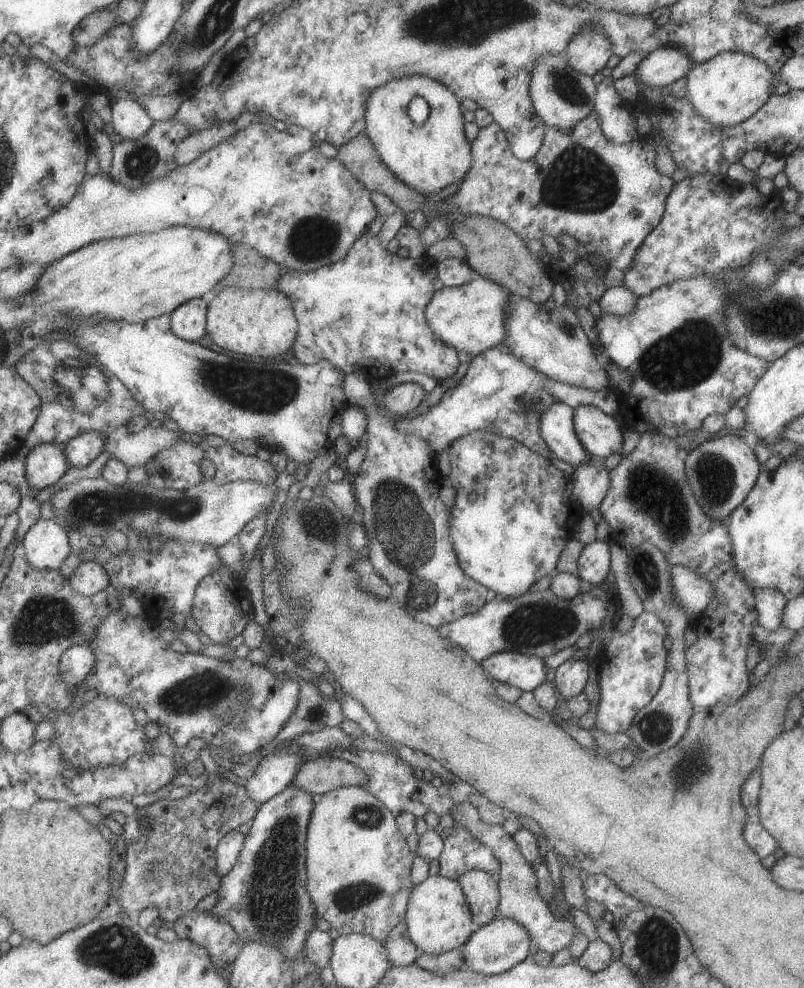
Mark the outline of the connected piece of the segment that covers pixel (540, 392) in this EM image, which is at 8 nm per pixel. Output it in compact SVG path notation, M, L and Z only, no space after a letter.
M497 344L472 358L467 372L455 387L450 386L439 404L429 407L425 414L415 418L401 417L392 423L395 430L415 434L429 442L436 457L451 445L455 438L481 430L519 442L534 454L554 461L551 452L539 435L538 416L556 401L544 388L547 378L537 370L523 364L511 354L505 344Z

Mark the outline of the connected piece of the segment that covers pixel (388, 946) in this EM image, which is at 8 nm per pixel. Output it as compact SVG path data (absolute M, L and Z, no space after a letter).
M399 922L383 941L388 963L391 967L403 967L414 963L416 960L413 942L407 935L404 922Z

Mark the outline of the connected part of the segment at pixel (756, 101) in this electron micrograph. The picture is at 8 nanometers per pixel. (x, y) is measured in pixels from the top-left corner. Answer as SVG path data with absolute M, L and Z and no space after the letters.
M721 52L714 58L694 64L685 76L685 98L694 113L711 126L735 126L750 118L773 93L771 70L757 58L739 52Z

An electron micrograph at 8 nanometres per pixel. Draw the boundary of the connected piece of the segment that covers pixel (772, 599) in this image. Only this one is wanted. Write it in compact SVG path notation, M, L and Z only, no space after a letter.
M759 588L753 590L753 596L759 626L769 632L783 628L783 608L787 602L783 594L771 588Z

